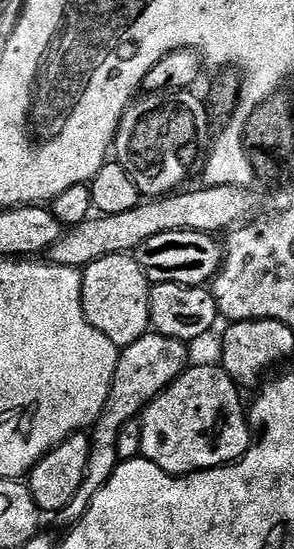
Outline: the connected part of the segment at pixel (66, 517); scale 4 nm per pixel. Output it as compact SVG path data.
M150 331L144 333L135 343L126 345L120 350L115 367L115 379L111 383L107 403L91 426L90 459L85 478L75 497L59 513L59 519L65 527L72 527L81 520L81 516L91 507L93 497L99 495L107 479L111 479L111 475L117 469L121 461L119 431L123 431L127 423L138 420L146 407L185 372L190 364L189 349L190 346L186 342Z

